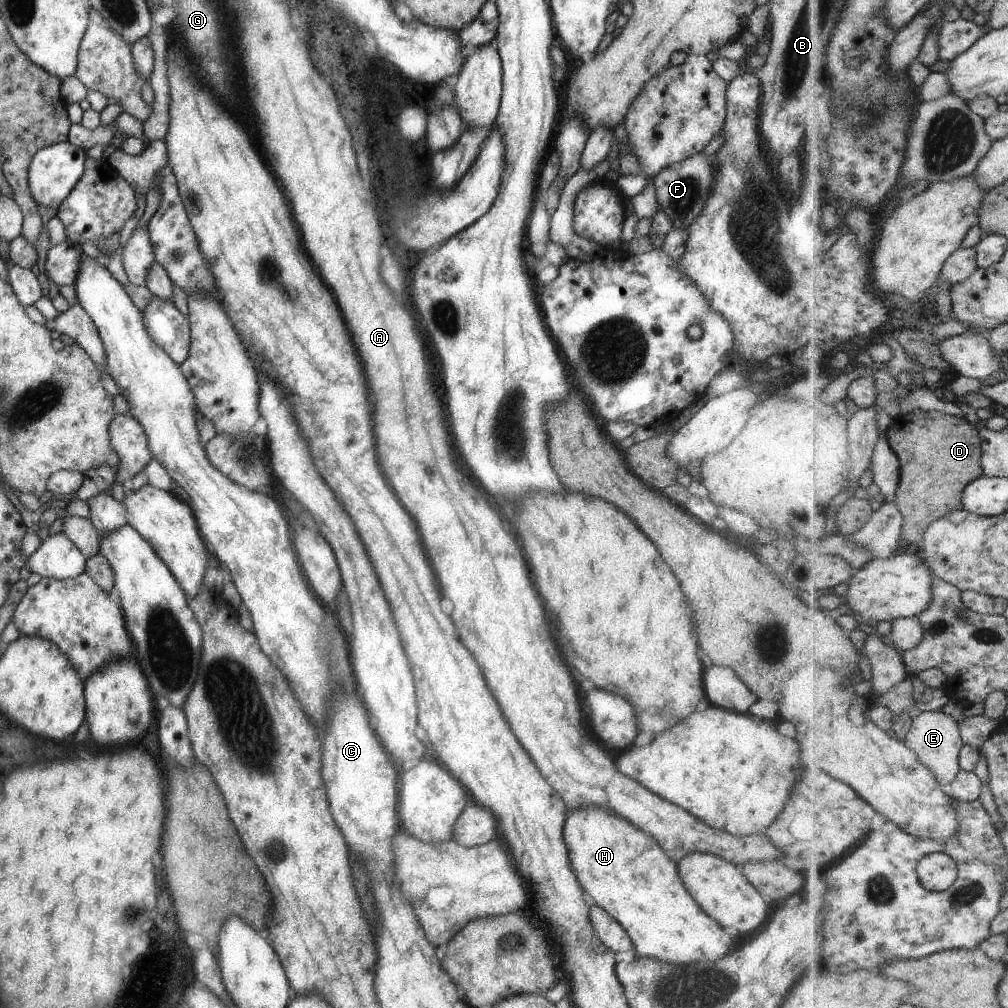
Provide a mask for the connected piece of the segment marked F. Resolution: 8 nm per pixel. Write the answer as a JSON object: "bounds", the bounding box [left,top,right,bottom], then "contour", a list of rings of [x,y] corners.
{"bounds":[652,153,716,229],"contour":[[[695,153],[686,159],[663,167],[652,180],[655,189],[657,209],[669,218],[673,228],[685,229],[695,220],[705,204],[710,191],[712,172],[716,169],[714,155],[710,157]]]}

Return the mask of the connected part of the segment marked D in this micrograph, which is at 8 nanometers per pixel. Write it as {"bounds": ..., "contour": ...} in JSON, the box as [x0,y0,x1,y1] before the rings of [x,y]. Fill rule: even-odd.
{"bounds":[885,409,984,548],"contour":[[[915,409],[891,419],[885,437],[900,460],[900,485],[895,501],[904,516],[902,538],[921,548],[930,524],[946,514],[963,510],[963,491],[984,475],[982,434],[958,412]]]}

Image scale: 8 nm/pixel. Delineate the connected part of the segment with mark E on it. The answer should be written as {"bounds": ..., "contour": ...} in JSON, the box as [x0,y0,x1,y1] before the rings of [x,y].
{"bounds":[905,710,964,788],"contour":[[[941,710],[923,711],[913,718],[910,731],[905,740],[906,745],[915,751],[921,762],[934,772],[941,786],[945,788],[962,772],[960,752],[964,744],[956,720],[956,718]]]}

